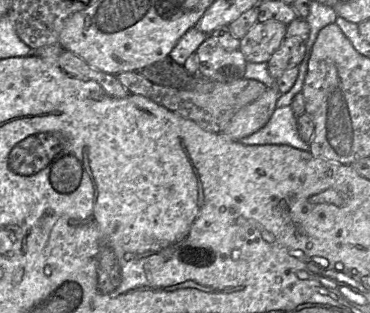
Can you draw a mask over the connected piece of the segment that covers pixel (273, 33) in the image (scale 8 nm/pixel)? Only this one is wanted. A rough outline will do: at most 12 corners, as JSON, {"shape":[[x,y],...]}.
{"shape":[[257,21],[241,39],[247,62],[267,63],[287,25]]}

